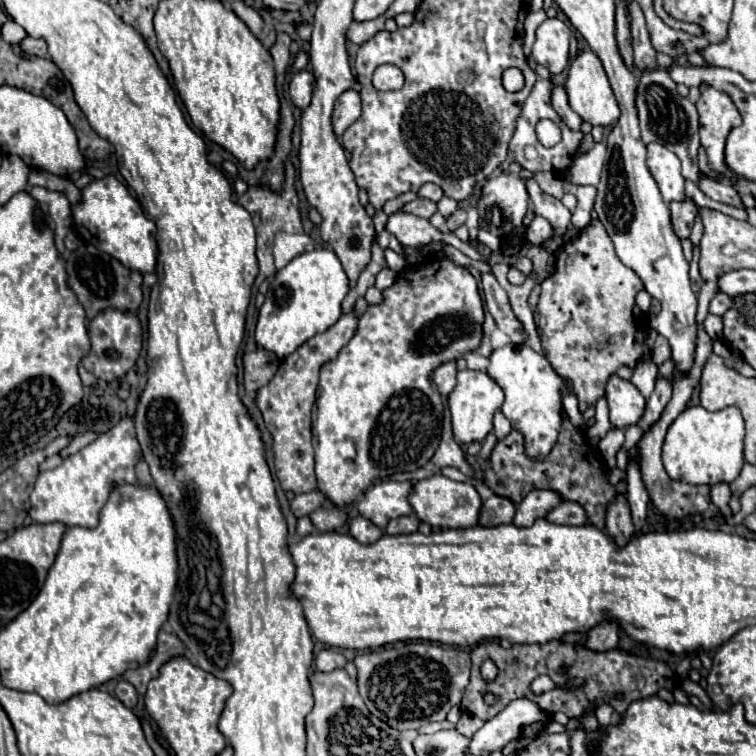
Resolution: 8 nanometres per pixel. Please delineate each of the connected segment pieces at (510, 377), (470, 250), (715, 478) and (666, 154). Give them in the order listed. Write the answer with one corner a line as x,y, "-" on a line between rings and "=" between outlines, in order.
508,344
504,348
498,348
492,352
490,356
490,368
488,368
488,374
498,382
498,386
504,390
504,406
502,406
502,414
512,422
512,428
522,432
522,438
524,438
524,444
526,444
526,456
530,456
532,460
542,460
550,454
552,446
556,444
556,438
558,438
558,432
560,432
560,426
562,426
562,398
566,394
572,392
572,386
566,378
558,376
554,372
554,368
550,366
550,362
546,360
544,354
538,354
534,352
530,346
526,344
=
396,210
394,214
390,214
390,216
388,216
386,230
392,232
392,234
398,238
398,242
404,244
404,246
418,248
418,246
430,244
432,240
444,240
446,244
461,250
461,252
469,256
469,258
478,261
481,260
480,254
478,254
473,247
456,238
454,234
450,234
450,232
440,232
440,230
436,230
428,220
424,220
424,218
420,218
420,216
414,216
414,214
410,214
410,212
=
700,404
686,408
670,424
664,446
662,462
672,480
688,484
718,484
732,482
744,464
744,420
736,406
708,412
=
648,144
646,166
656,180
664,202
684,200
684,176
680,174
680,160
674,152
666,150
662,144

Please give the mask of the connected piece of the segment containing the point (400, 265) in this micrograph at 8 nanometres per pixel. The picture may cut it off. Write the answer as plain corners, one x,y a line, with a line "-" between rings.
384,248
384,258
386,258
388,268
392,268
396,274
400,274
406,268
406,260
398,252
394,252
390,248

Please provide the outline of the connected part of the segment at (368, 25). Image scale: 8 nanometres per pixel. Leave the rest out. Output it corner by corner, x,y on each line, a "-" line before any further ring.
382,16
376,18
376,20
368,20
368,22
356,22
356,20
352,20
350,28
346,30
346,38
352,44
362,46
366,40
370,40
380,30
382,30

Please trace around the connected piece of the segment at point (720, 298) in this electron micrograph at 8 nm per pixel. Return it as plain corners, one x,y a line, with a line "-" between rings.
718,292
716,298
710,302
710,314
718,314
718,316
722,316
722,314
730,308
732,302
734,302
732,296
728,296
728,294
724,294
724,292

